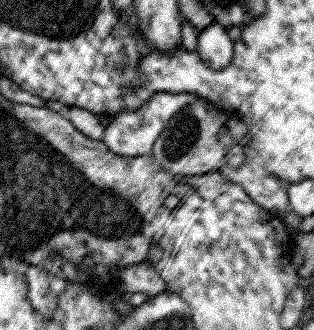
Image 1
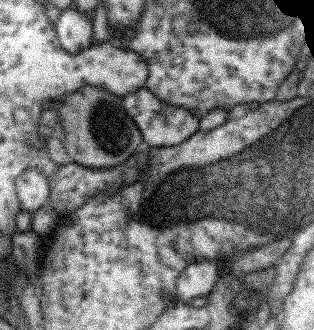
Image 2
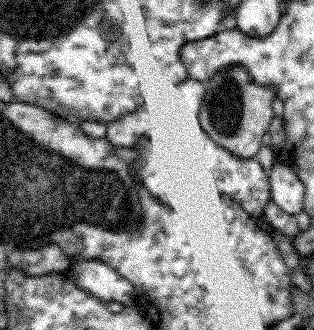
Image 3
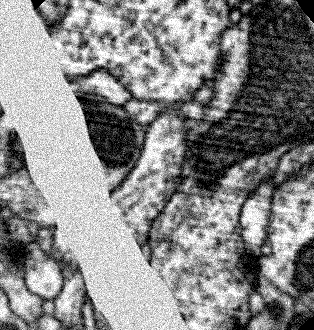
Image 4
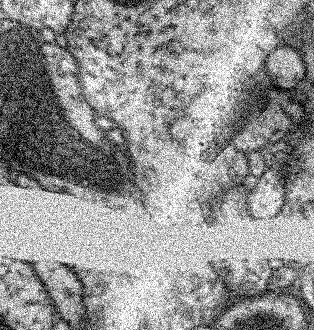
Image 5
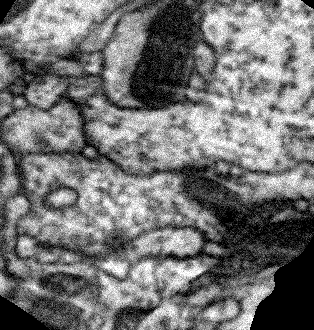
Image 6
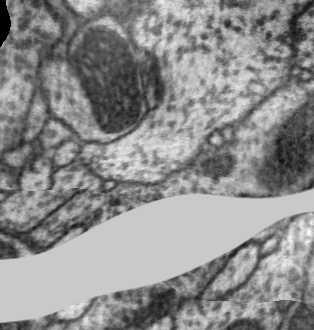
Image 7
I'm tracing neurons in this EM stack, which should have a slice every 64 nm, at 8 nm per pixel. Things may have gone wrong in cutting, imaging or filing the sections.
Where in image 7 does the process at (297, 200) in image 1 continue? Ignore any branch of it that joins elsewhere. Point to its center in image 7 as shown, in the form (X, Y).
(35, 180)

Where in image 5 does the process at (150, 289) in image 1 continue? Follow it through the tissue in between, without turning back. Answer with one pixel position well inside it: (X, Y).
(61, 284)

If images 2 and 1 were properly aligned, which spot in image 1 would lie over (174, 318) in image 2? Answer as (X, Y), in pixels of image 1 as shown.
(169, 306)

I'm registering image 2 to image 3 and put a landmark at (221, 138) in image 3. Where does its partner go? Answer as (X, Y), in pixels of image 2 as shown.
(115, 151)

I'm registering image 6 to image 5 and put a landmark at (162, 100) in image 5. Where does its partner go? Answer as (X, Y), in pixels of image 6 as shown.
(228, 100)

